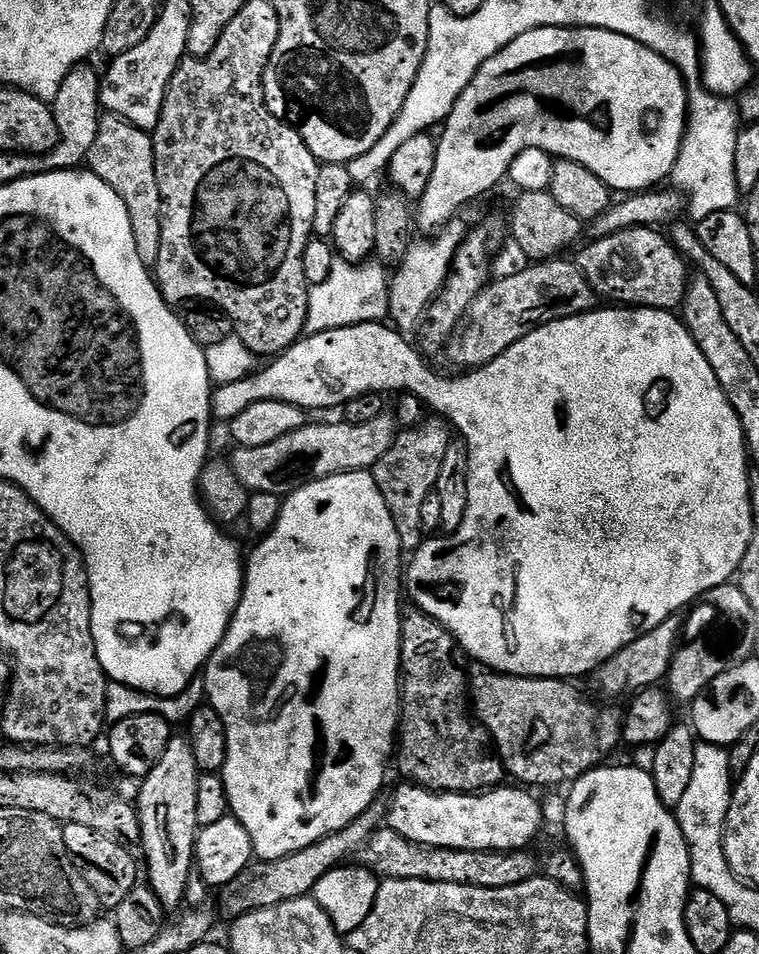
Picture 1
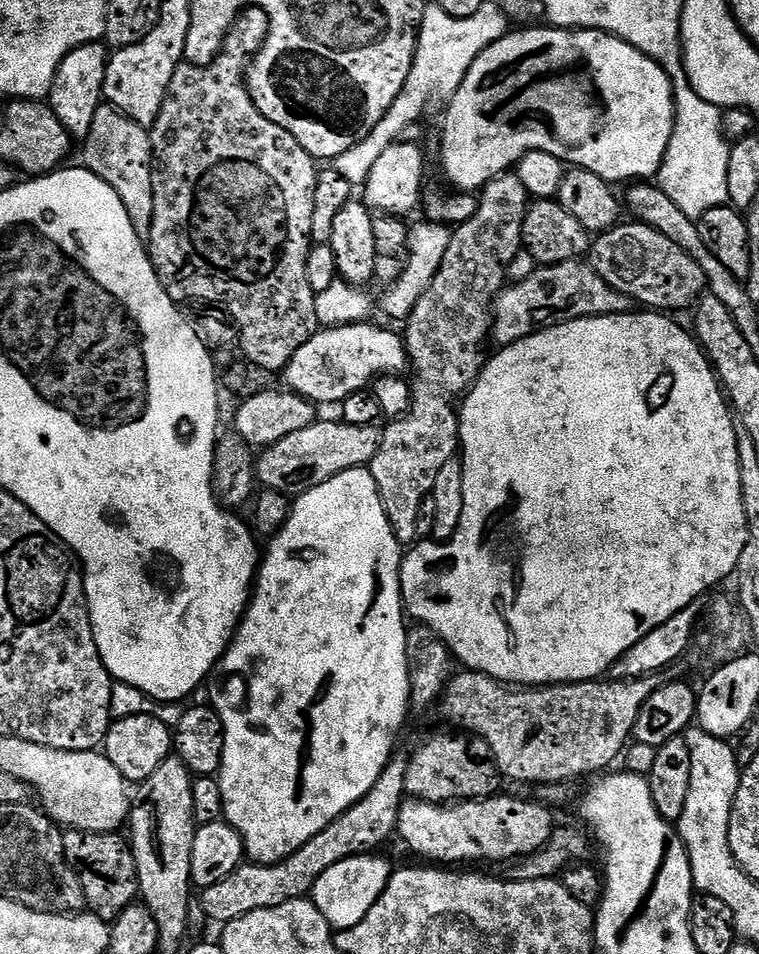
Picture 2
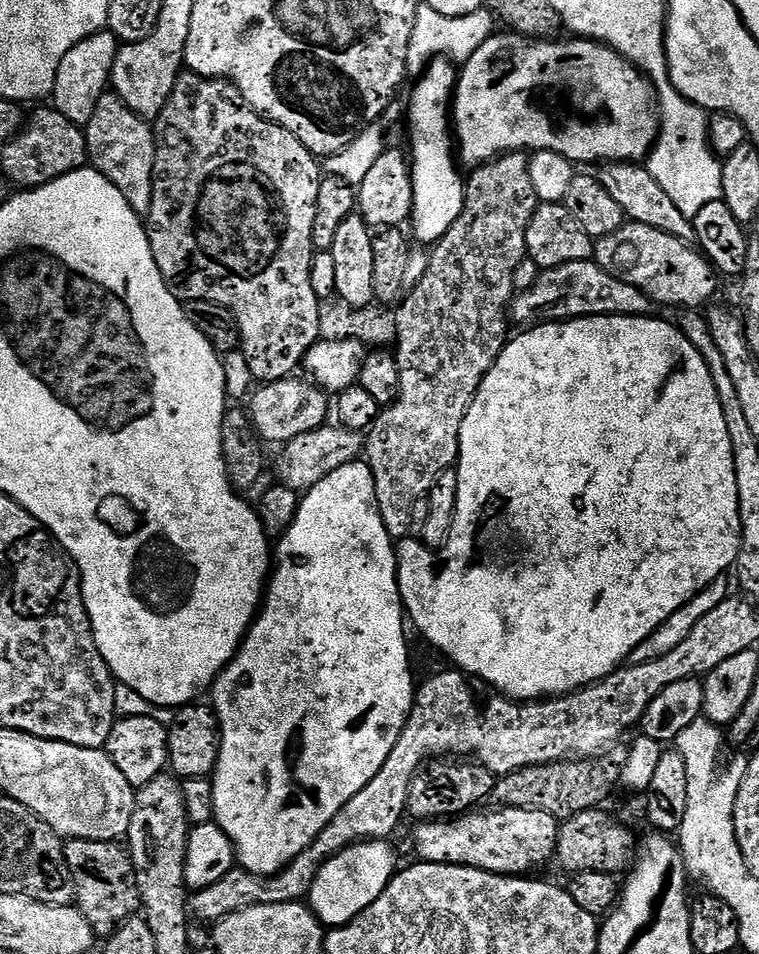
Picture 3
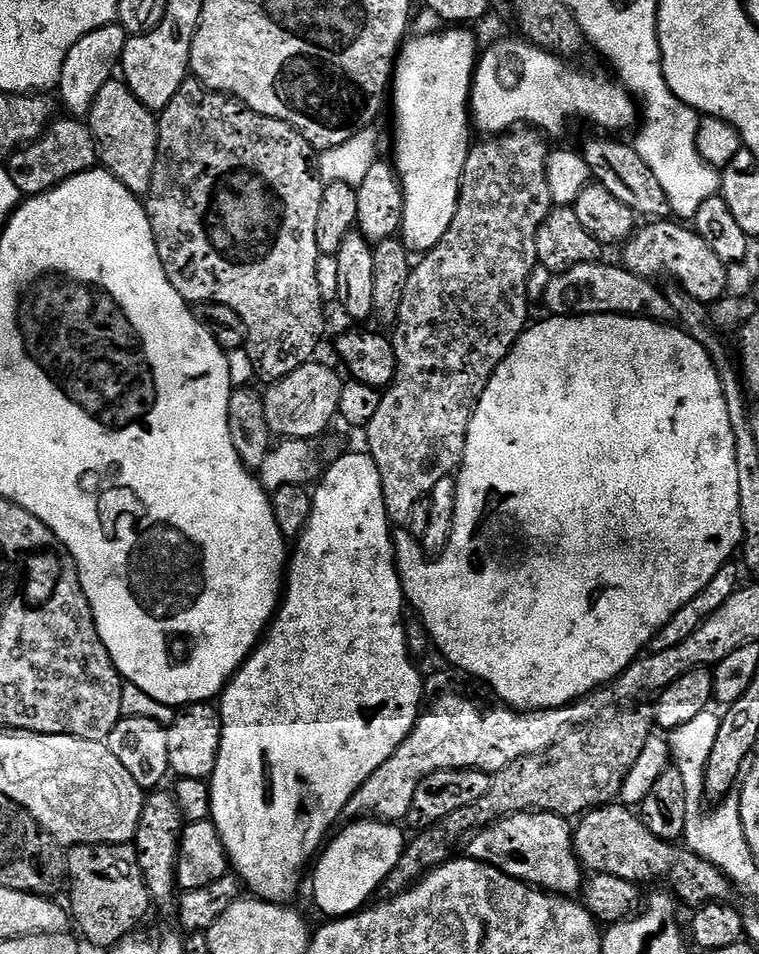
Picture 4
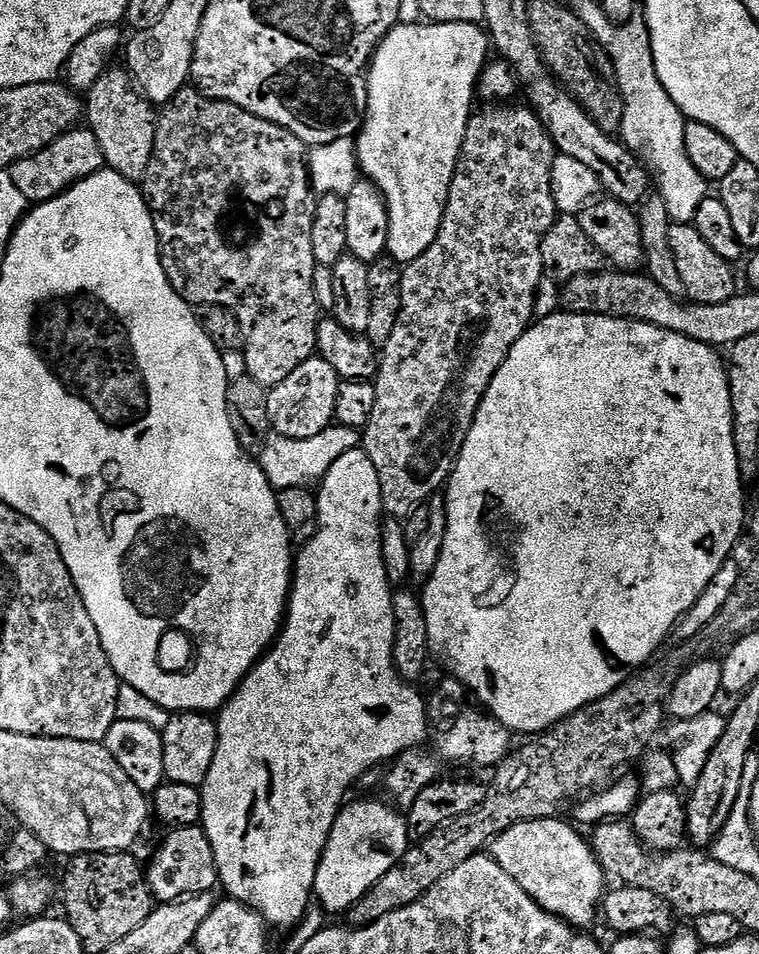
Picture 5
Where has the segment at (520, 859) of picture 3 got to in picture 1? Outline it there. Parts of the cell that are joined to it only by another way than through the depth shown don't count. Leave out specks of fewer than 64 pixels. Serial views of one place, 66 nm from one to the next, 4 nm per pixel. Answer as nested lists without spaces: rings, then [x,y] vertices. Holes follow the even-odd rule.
[[[411,782],[401,783],[401,788],[392,796],[392,805],[386,808],[387,827],[393,828],[402,838],[418,842],[422,846],[449,848],[450,850],[486,850],[487,852],[519,852],[540,832],[544,824],[544,812],[524,786],[501,786],[487,792],[431,792]]]

